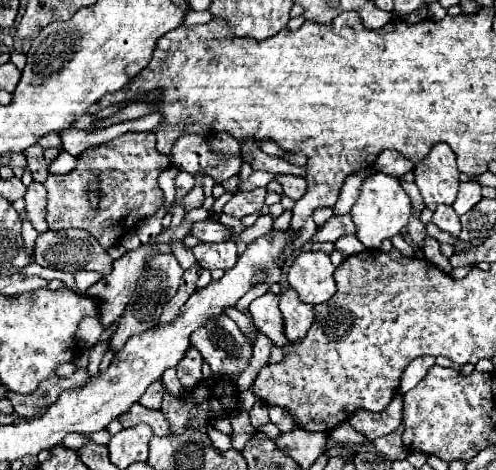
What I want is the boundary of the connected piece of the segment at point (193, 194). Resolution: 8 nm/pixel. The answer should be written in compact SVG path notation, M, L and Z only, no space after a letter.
M197 173L194 175L195 179L195 188L187 194L187 198L185 198L185 208L201 208L201 204L203 204L203 200L205 200L205 196L203 196L203 188L201 188L201 182L203 180L204 175L201 173Z

